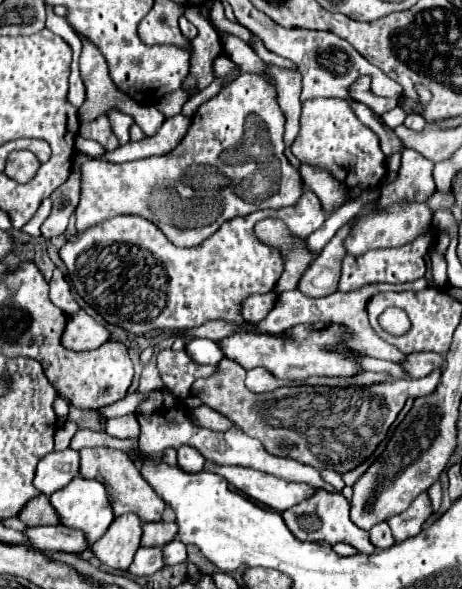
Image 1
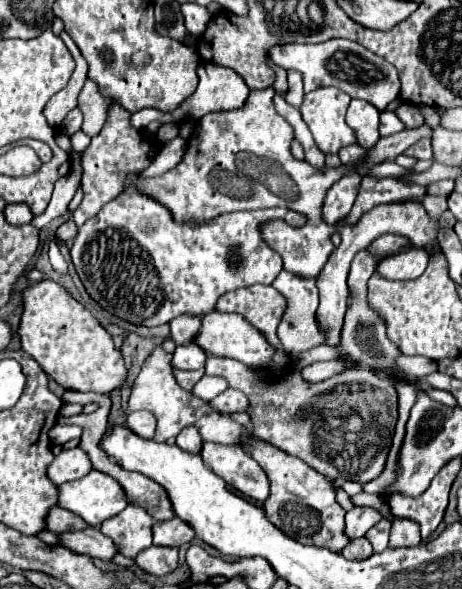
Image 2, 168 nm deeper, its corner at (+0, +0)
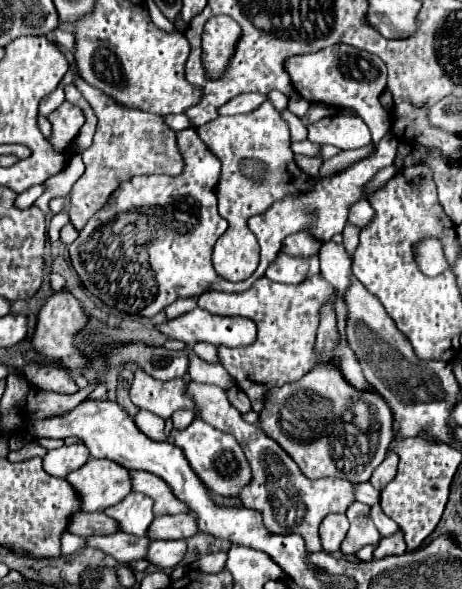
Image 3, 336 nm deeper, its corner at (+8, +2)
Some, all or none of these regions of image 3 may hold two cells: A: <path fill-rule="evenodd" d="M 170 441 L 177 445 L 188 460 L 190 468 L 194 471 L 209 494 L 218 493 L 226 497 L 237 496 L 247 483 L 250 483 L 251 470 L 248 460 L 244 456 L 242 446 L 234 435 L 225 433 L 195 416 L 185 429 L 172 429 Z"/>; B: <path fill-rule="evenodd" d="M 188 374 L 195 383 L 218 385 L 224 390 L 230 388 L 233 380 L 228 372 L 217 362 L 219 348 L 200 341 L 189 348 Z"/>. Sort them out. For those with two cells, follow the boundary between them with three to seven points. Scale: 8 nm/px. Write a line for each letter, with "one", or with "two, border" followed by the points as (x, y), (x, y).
A: one
B: two, border (190, 351), (193, 351), (203, 360), (216, 362)

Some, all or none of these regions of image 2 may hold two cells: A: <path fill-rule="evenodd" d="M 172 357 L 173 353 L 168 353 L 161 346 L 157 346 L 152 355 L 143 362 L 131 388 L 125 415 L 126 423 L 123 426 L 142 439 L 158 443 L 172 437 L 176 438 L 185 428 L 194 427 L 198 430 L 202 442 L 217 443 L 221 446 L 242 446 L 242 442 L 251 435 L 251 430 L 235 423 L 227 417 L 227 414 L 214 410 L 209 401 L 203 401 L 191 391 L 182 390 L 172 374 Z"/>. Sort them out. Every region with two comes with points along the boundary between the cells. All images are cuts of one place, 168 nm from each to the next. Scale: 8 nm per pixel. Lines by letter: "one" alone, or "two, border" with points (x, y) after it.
A: two, border (127, 412), (148, 410), (153, 415), (153, 439)

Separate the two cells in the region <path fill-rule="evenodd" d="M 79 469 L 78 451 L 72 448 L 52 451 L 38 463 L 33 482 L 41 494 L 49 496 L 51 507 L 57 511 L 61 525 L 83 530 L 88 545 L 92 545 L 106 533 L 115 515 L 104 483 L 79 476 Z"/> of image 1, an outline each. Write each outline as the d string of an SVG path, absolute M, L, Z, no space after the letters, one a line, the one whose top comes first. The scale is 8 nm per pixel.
M72 448L52 451L38 463L33 479L34 487L39 489L43 495L52 495L79 476L79 469L80 454L78 451Z
M77 476L66 487L49 495L49 499L51 507L54 507L59 515L61 525L75 528L75 530L83 530L88 545L101 539L115 518L106 486L97 479Z

